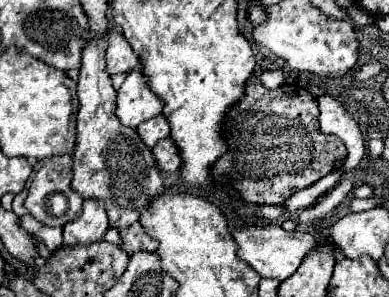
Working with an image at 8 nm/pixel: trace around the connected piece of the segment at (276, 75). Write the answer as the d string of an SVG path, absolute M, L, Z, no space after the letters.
M264 71L260 81L266 89L276 89L284 83L284 75L282 75L282 71Z

